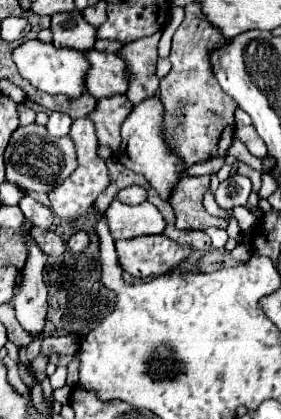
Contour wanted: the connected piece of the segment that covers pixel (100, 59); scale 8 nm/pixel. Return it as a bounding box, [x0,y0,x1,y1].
[84,49,128,99]

